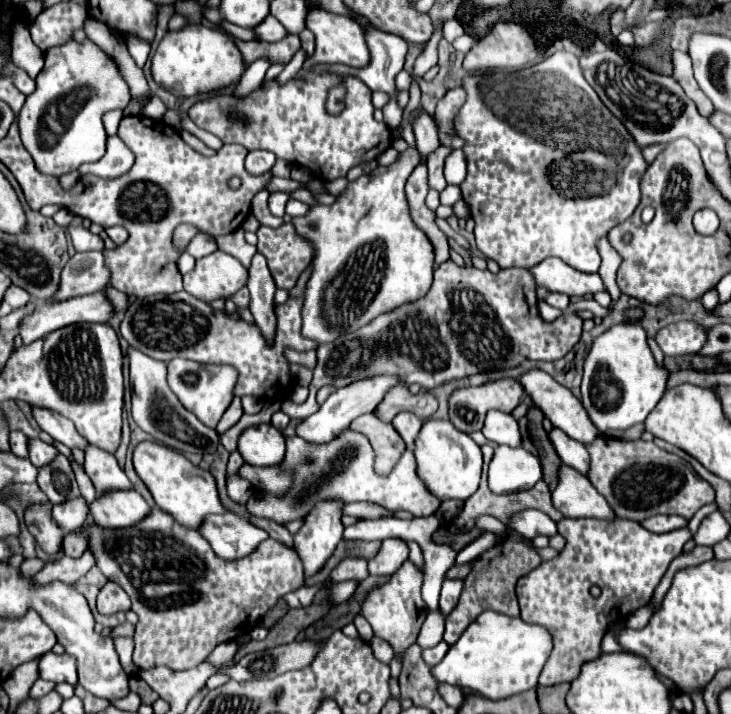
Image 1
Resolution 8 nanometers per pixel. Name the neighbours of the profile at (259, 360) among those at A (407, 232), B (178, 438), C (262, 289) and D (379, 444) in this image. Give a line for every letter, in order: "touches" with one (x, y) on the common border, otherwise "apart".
A: touches (301, 325)
B: touches (147, 354)
C: touches (275, 330)
D: apart

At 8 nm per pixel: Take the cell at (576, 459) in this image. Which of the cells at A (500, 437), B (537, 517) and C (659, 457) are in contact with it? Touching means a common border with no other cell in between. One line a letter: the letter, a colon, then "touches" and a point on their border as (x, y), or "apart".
A: apart
B: apart
C: touches (588, 458)

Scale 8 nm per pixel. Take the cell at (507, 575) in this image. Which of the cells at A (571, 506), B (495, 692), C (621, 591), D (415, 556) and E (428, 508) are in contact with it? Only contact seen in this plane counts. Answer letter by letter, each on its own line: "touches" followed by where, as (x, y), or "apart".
A: apart
B: touches (479, 615)
C: touches (517, 582)
D: apart
E: apart

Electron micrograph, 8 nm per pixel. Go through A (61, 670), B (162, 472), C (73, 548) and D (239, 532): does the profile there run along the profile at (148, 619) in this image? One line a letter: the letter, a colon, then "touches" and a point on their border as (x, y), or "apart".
A: apart
B: touches (175, 518)
C: touches (86, 537)
D: touches (225, 558)

